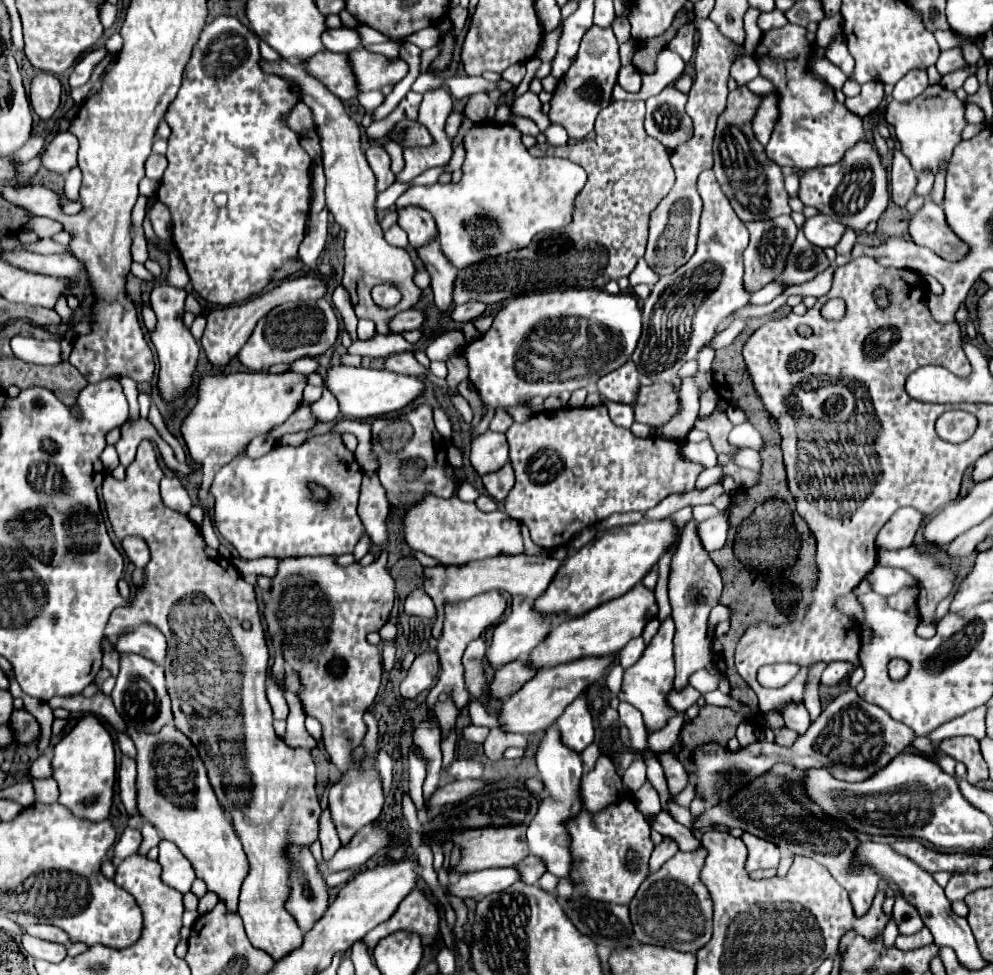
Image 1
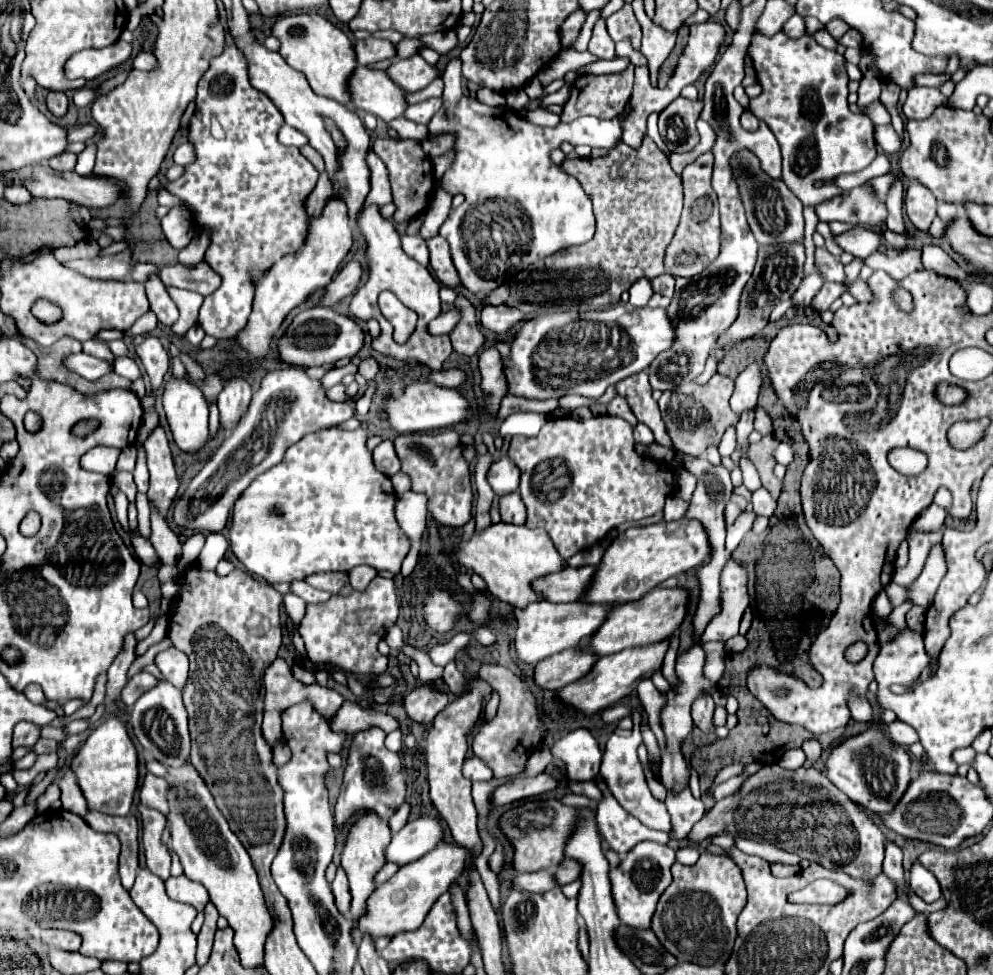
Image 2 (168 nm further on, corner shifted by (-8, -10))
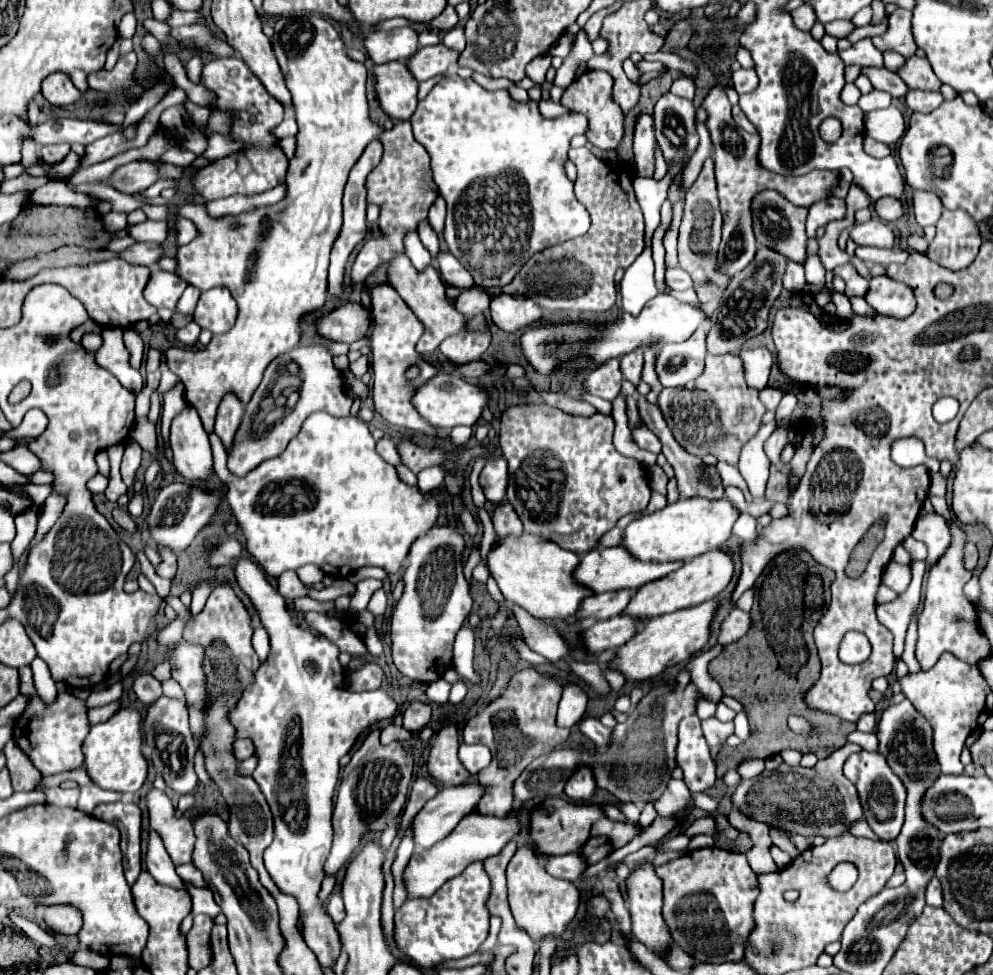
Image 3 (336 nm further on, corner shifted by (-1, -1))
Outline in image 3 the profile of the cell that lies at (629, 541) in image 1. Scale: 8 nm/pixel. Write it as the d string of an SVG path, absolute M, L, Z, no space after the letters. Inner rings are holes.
M706 497L678 499L676 503L630 523L624 529L622 545L640 561L688 561L696 555L722 547L722 543L732 535L732 527L738 517L740 511L726 497L716 501Z

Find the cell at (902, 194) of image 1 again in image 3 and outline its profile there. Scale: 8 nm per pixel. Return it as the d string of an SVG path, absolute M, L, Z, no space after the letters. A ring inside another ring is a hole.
M916 191L914 193L914 213L916 213L916 221L920 227L928 227L928 225L936 225L938 217L944 211L942 201L928 191Z

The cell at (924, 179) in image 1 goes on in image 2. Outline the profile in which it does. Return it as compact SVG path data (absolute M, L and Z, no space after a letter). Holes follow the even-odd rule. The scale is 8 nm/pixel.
M939 202L937 206L937 216L943 220L943 222L949 222L957 216L957 206L955 204L949 204L949 202Z

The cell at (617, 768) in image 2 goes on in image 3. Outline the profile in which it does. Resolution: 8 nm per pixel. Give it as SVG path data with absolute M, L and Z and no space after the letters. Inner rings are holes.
M586 717L580 721L580 731L582 735L586 735L590 741L594 741L596 749L600 753L606 751L606 745L610 743L610 735L612 735L612 729L604 727L596 717Z

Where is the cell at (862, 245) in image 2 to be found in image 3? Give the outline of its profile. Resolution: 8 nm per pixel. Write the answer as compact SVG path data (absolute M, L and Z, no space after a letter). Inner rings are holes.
M870 219L866 223L854 225L850 237L856 241L856 245L872 245L872 247L892 247L896 239L894 231L880 219Z

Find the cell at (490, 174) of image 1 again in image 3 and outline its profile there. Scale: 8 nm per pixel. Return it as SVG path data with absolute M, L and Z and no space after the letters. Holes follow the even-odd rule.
M448 73L420 103L418 103L418 109L416 113L410 117L410 123L414 127L414 137L418 143L424 145L424 149L430 153L430 159L432 159L432 173L434 173L434 181L440 189L440 195L446 199L446 205L448 205L448 211L446 211L446 227L444 227L444 239L446 239L446 245L450 249L450 253L474 275L474 277L482 277L490 283L490 279L494 279L494 283L498 283L498 287L510 283L516 273L520 271L520 267L530 259L530 255L546 249L546 247L552 247L552 245L558 245L558 243L564 243L568 239L574 239L578 235L584 235L590 227L590 217L588 217L588 211L584 209L582 203L578 203L574 191L572 191L572 181L566 177L566 171L564 171L564 163L568 161L568 149L570 149L570 139L576 137L576 135L584 135L586 133L586 127L588 127L588 119L582 115L582 113L566 113L562 117L556 117L556 119L546 119L542 117L542 113L538 111L538 103L528 99L528 101L516 101L510 97L508 91L500 89L500 91L486 91L484 87L480 87L474 79L460 79L456 73ZM488 181L492 183L494 181L494 195L496 197L486 197L486 189L488 189Z

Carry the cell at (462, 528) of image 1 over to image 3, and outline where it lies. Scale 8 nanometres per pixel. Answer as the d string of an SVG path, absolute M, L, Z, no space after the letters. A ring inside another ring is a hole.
M522 533L520 537L508 535L500 539L500 545L488 553L488 567L494 575L506 601L518 603L536 619L566 621L574 617L582 601L594 591L574 579L574 569L580 557L572 551L560 549L554 541L546 541L538 535Z

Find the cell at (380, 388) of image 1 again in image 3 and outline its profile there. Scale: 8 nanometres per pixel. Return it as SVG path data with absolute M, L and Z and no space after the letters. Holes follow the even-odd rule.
M442 373L438 377L430 379L428 383L424 383L412 399L414 407L428 423L432 423L434 427L442 427L446 431L450 431L452 427L458 427L458 425L474 427L476 421L482 417L484 407L488 407L488 401L490 401L490 391L486 387L466 383L464 379L458 379L448 373Z

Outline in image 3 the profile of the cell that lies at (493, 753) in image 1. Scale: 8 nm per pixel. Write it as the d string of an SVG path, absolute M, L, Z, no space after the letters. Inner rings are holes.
M617 802L615 806L629 819L632 821L638 821L641 813L641 809L638 808L634 803L620 803Z

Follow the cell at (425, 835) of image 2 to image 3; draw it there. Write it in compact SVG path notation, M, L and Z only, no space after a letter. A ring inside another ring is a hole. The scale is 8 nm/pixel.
M468 781L468 783L460 783L460 785L452 785L452 787L442 789L434 799L430 799L422 807L422 811L414 819L414 833L416 833L414 839L416 839L416 845L420 845L422 849L430 849L434 843L438 843L444 837L448 837L454 831L454 827L466 815L470 815L478 807L478 801L484 797L486 789L488 787L478 783L478 781Z

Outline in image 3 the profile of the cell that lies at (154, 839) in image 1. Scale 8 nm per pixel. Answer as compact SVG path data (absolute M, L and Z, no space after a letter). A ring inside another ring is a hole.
M178 865L176 867L176 873L188 883L188 885L196 885L196 887L208 887L204 877L202 877L202 871L198 871L198 867L194 865Z

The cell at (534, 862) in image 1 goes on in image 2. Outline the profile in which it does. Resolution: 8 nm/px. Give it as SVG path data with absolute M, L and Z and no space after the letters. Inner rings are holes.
M563 858L561 864L557 866L555 878L557 878L557 882L561 882L561 886L565 886L565 884L577 880L579 874L581 874L581 866L575 860L571 860L571 858Z

